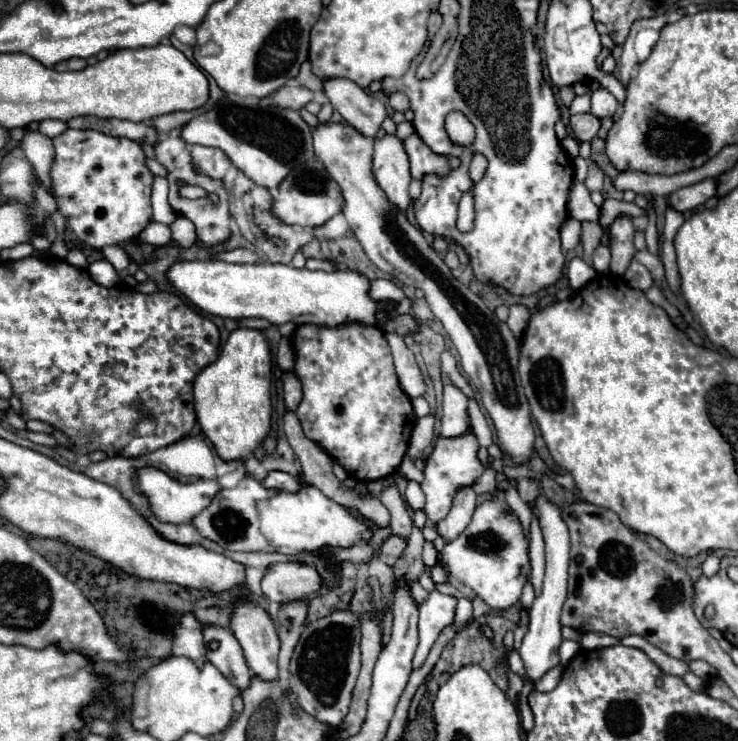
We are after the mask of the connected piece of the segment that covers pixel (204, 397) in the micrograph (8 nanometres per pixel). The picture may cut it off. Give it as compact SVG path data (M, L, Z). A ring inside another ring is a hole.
M256 329L230 333L220 357L194 381L196 421L222 461L244 461L270 431L270 347Z

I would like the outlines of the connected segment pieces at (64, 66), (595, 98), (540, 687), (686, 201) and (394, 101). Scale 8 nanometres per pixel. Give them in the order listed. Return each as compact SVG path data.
M68 59L68 61L58 63L54 69L56 71L80 71L84 67L86 67L86 61L84 59Z
M600 87L592 91L592 109L590 109L592 115L596 115L598 119L604 119L604 117L612 117L616 109L618 109L618 101L608 89Z
M558 665L548 671L538 683L535 685L535 690L540 692L550 692L558 685L562 673L564 672L564 667L561 665Z
M708 179L708 181L700 181L696 185L682 187L682 189L674 191L674 193L670 193L668 199L666 199L666 203L674 211L684 213L684 211L692 211L692 209L704 205L714 195L716 195L716 181Z
M392 93L390 95L390 107L394 109L394 111L406 111L408 107L410 107L410 103L408 103L408 97L404 95L404 93Z

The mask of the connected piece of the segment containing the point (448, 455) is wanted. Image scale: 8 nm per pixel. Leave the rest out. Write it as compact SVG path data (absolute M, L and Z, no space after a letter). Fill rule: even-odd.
M468 429L468 433L462 433L460 437L450 437L450 439L436 437L434 449L426 459L424 481L422 481L422 491L426 495L424 511L426 511L428 519L432 519L434 523L438 523L440 519L444 519L448 515L456 491L462 487L474 485L474 481L484 473L484 465L478 459L478 449L480 449L480 443L472 429Z

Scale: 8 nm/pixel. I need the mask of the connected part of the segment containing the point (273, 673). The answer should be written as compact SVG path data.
M236 603L232 619L230 619L230 627L238 639L238 643L244 649L244 657L248 667L252 669L252 673L256 677L260 677L262 681L276 681L278 679L278 653L280 653L280 639L276 633L276 627L272 623L272 619L268 617L268 613L264 609L260 609L256 603Z

